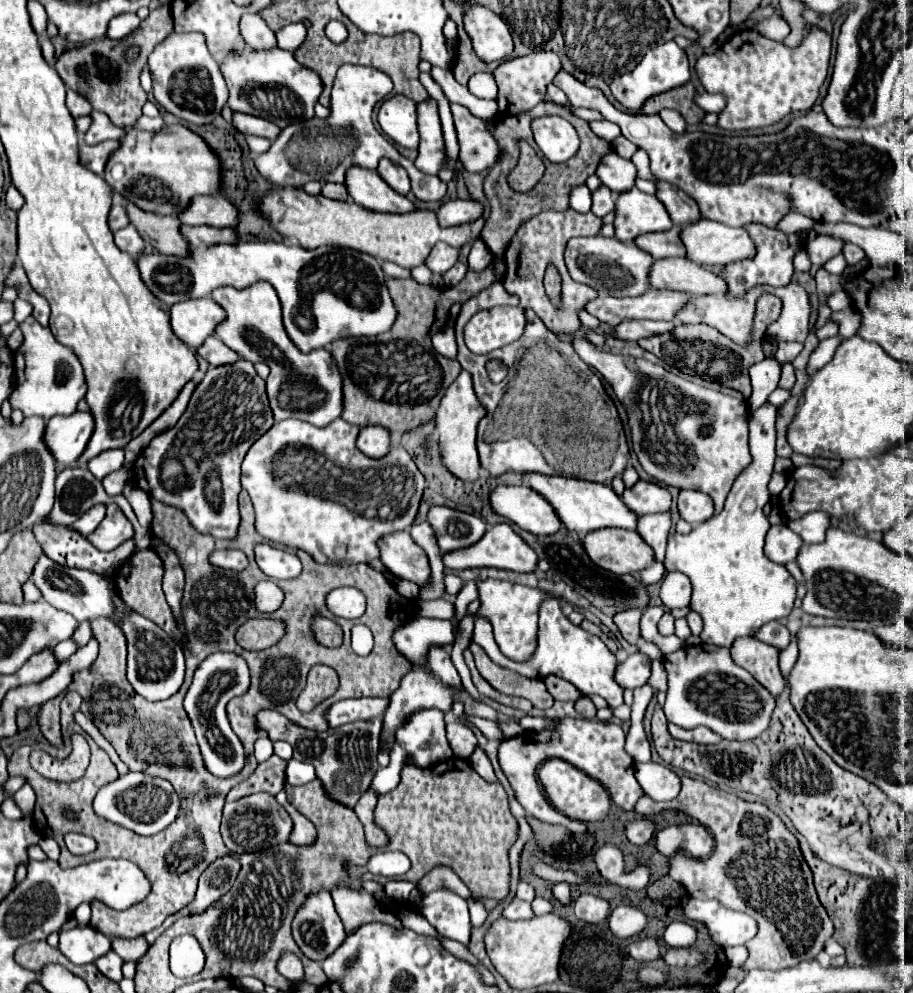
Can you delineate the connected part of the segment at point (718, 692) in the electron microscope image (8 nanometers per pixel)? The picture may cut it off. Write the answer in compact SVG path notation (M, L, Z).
M682 646L664 656L664 670L668 674L668 692L664 714L668 722L692 730L706 726L724 740L752 740L760 736L770 722L774 698L760 686L750 672L736 666L728 648L720 646Z

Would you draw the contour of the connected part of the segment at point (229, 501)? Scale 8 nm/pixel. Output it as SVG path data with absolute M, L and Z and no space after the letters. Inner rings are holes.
M244 358L236 360L236 364L208 368L202 382L196 386L196 392L192 392L190 404L178 424L158 434L136 458L134 484L150 498L184 510L200 532L214 538L234 538L240 524L240 464L254 440L266 434L274 424L264 384L266 382L256 374L254 364ZM210 472L218 474L222 488L218 506L206 496Z

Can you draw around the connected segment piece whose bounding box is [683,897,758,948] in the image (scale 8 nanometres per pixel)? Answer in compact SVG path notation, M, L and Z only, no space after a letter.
M690 897L683 903L686 919L702 920L718 946L732 948L752 940L758 932L756 920L742 912L732 912L717 900L700 900Z

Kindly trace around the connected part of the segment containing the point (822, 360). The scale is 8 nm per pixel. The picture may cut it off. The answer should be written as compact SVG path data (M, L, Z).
M840 335L820 341L817 349L811 354L808 362L808 376L811 376L833 358L837 347L845 340Z

